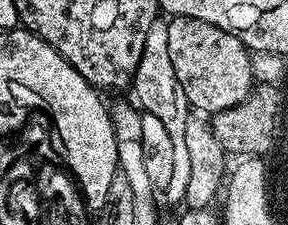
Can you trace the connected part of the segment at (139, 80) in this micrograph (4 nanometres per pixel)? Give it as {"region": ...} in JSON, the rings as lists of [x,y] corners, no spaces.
{"region":[[[158,19],[151,23],[151,31],[147,31],[147,43],[141,56],[141,62],[135,72],[133,72],[133,83],[131,93],[137,96],[136,104],[142,110],[155,119],[163,122],[163,127],[171,134],[171,144],[175,150],[175,172],[171,174],[171,183],[163,191],[163,197],[166,197],[173,205],[181,205],[187,195],[187,182],[189,182],[191,172],[191,158],[187,152],[187,142],[183,134],[187,131],[187,119],[191,115],[191,106],[187,95],[177,88],[175,79],[175,67],[171,67],[171,50],[167,47],[167,27],[169,21]]]}

